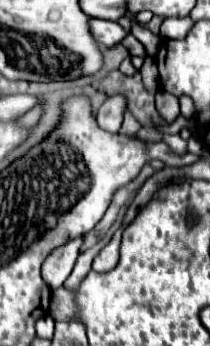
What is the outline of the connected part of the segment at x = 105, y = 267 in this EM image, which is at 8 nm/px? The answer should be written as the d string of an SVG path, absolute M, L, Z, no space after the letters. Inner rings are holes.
M121 229L115 231L111 243L107 247L103 247L103 251L95 257L95 263L93 263L93 271L97 273L105 273L105 271L111 271L117 261L119 261L119 239L121 239Z

